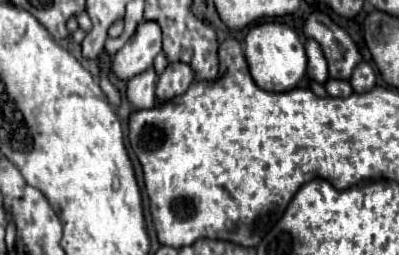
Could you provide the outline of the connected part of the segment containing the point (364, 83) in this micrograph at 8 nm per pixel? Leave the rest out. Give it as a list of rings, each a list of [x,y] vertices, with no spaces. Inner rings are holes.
[[[360,62],[350,78],[350,84],[354,88],[354,92],[368,92],[376,85],[376,76],[373,68],[367,62]]]

